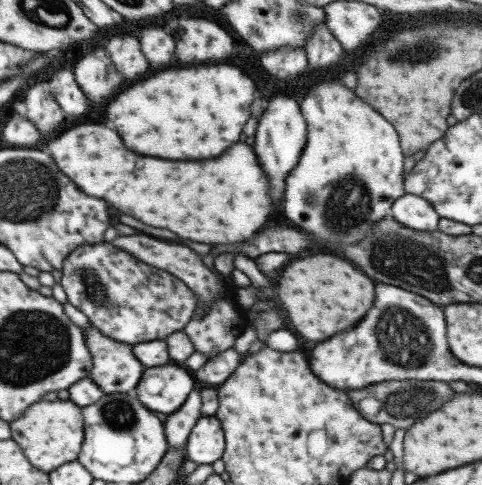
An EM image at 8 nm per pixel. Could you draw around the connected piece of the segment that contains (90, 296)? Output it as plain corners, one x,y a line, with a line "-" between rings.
102,241
74,248
63,259
60,271
59,284
66,294
66,301
80,310
88,318
88,324
97,328
103,336
120,343
165,340
168,334
181,330
195,312
196,297
181,280
160,268
143,264
134,256
114,247
111,242

